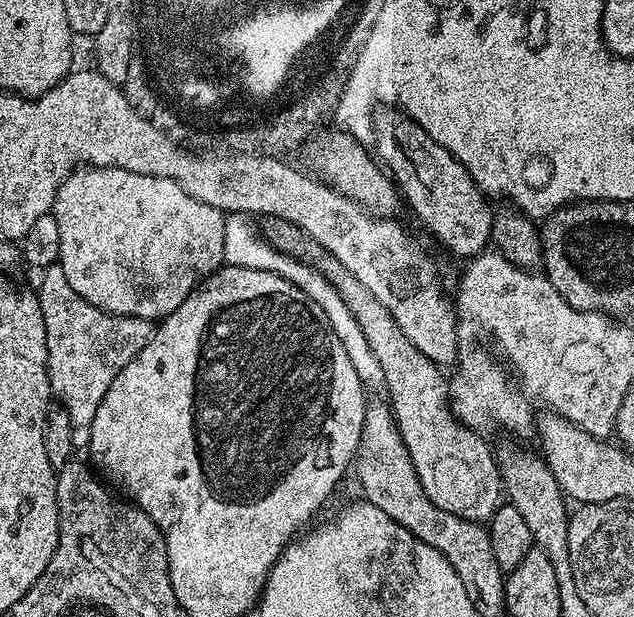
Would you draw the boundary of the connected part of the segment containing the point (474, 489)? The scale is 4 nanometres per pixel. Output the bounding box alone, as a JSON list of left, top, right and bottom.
[263,217,503,524]

